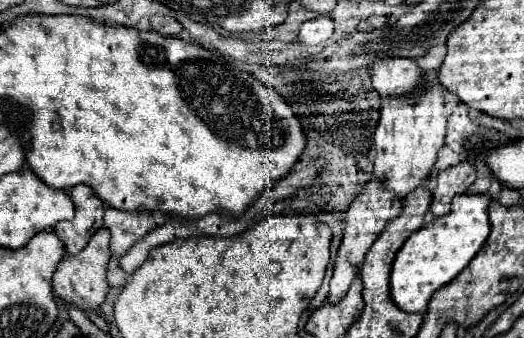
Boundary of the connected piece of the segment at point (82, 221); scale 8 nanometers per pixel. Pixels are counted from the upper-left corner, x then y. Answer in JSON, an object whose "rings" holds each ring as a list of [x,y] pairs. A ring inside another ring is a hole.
{"rings":[[[76,185],[70,193],[76,217],[72,221],[60,221],[54,225],[54,233],[64,241],[68,255],[74,255],[86,247],[90,237],[102,227],[104,203],[88,185]]]}

